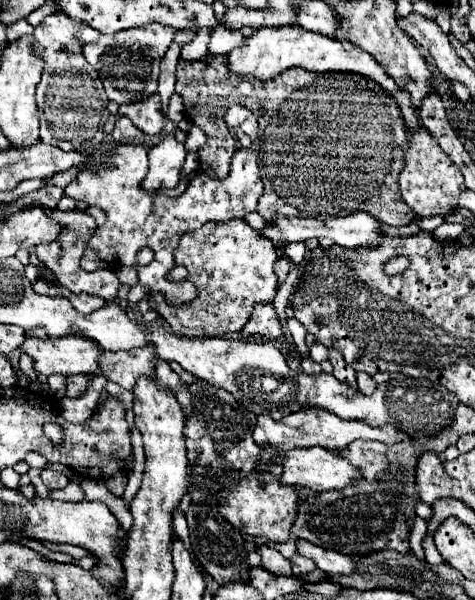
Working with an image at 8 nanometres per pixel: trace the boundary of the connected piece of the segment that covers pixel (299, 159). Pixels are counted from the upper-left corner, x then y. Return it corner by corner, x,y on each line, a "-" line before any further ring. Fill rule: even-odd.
207,54
195,62
179,62
175,92
183,96
185,116
205,130
209,138
207,144
199,150
199,168
213,178
225,178
227,148
213,148
213,142
221,144
221,118
229,106
241,104
257,114
261,136
259,168
265,184
263,198
259,200
259,214
265,220
273,220
275,216
335,218
353,214
355,210
367,210
377,218
383,218
383,222
389,226
405,226
415,218
415,212
403,202
397,184
397,176
403,170
403,152
407,146
405,120
401,118
395,98
375,80
353,72
315,74
297,66
285,70
271,82
259,82
257,78
235,78
235,74
227,70
223,56

